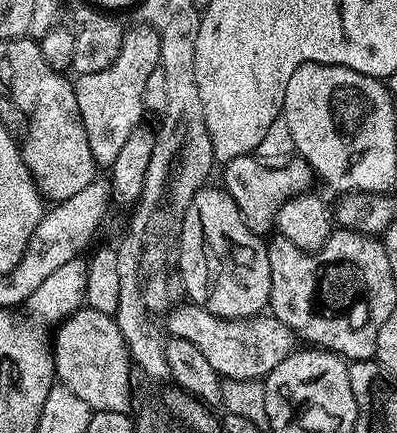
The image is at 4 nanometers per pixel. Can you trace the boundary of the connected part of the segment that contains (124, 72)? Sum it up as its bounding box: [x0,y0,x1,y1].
[73,24,160,165]

